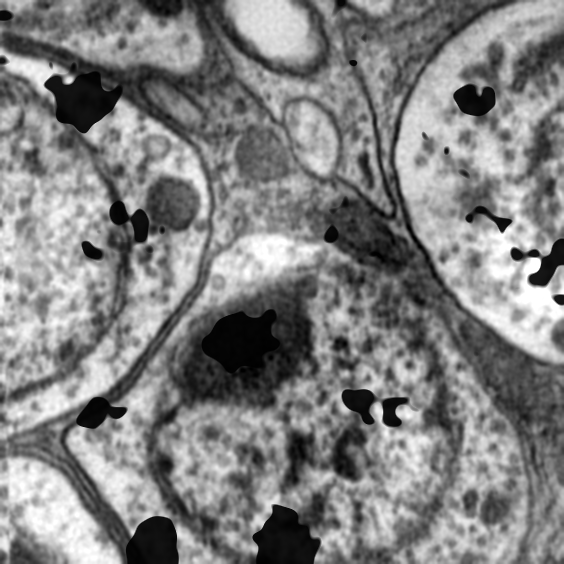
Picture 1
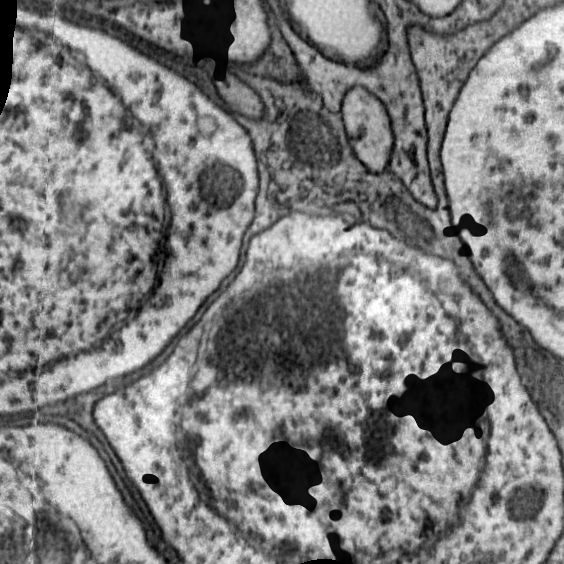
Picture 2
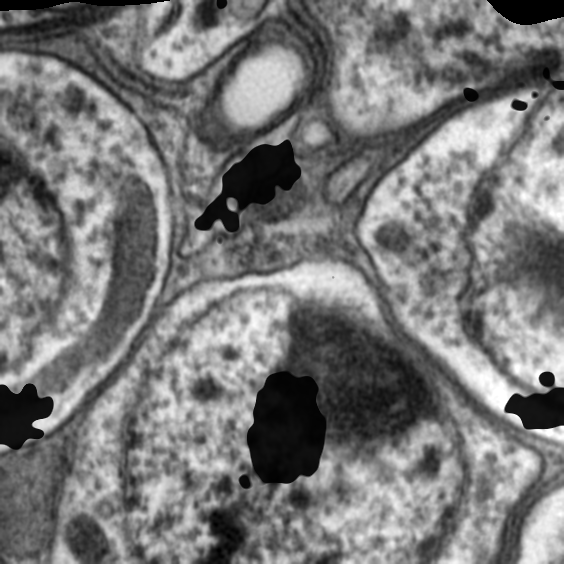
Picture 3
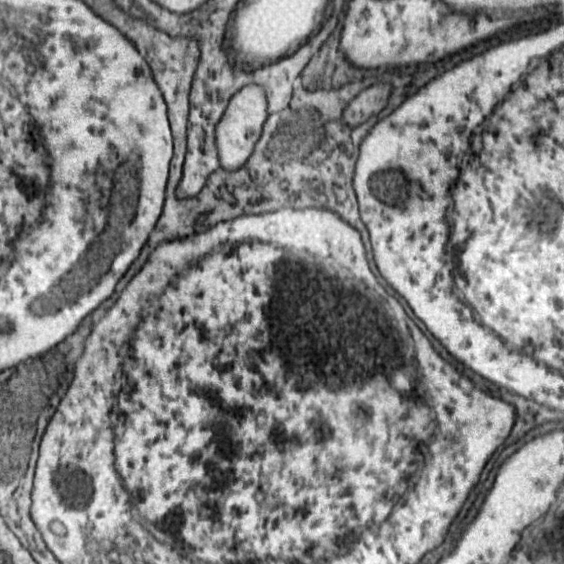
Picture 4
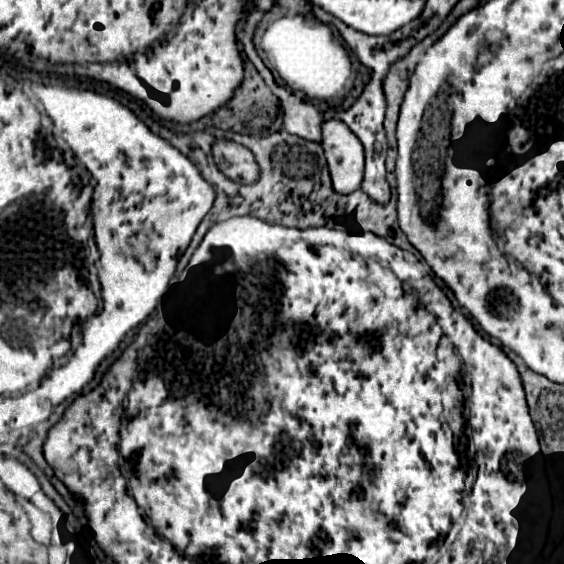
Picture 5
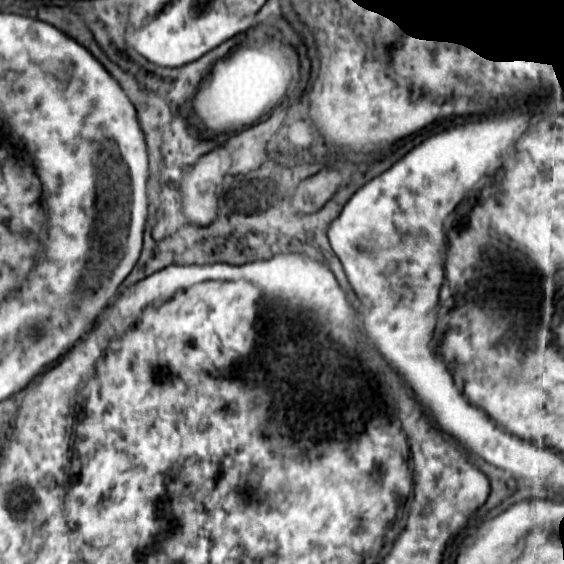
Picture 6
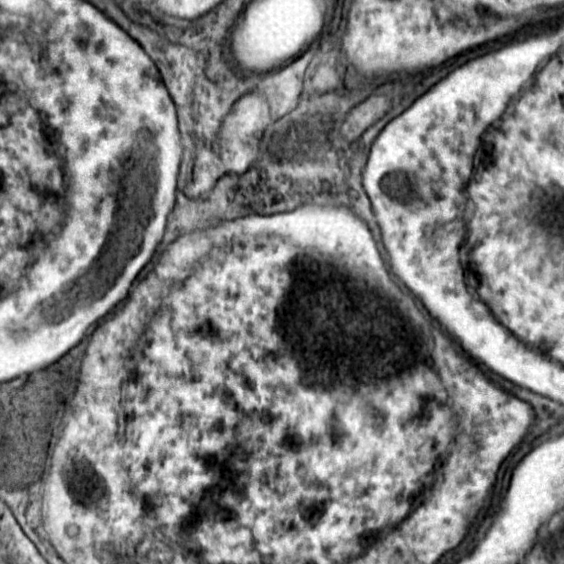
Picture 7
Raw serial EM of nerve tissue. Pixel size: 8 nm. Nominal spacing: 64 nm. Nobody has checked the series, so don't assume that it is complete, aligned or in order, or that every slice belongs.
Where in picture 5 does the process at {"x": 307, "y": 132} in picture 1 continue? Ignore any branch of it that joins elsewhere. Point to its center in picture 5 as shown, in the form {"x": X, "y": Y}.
{"x": 342, "y": 150}

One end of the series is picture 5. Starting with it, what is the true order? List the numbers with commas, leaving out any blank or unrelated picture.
5, 6, 3, 7, 4, 2, 1

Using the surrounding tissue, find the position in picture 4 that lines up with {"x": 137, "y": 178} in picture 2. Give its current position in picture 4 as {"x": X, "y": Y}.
{"x": 476, "y": 181}

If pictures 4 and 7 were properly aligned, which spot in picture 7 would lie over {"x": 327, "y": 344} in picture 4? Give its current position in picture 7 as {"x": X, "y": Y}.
{"x": 341, "y": 345}

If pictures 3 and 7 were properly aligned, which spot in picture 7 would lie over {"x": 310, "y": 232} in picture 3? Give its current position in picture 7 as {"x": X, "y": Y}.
{"x": 314, "y": 176}

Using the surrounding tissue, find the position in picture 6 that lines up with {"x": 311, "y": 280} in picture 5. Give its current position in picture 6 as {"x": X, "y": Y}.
{"x": 226, "y": 314}

